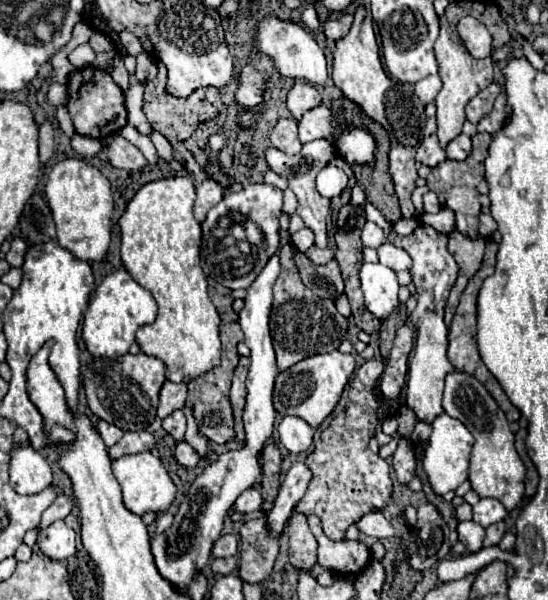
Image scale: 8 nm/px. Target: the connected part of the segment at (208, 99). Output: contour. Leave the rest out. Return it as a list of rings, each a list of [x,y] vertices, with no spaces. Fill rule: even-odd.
[[[158,63],[156,79],[146,83],[146,91],[144,91],[144,115],[150,121],[152,129],[162,133],[168,141],[184,141],[184,139],[188,139],[196,131],[196,127],[200,123],[214,119],[218,115],[218,111],[220,111],[220,91],[214,89],[214,87],[198,89],[194,95],[190,95],[186,99],[174,97],[170,93],[166,93],[166,67],[162,63]]]

